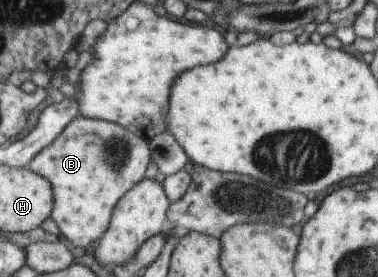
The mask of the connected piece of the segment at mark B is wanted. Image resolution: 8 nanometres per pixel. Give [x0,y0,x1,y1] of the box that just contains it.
[28,116,150,248]

